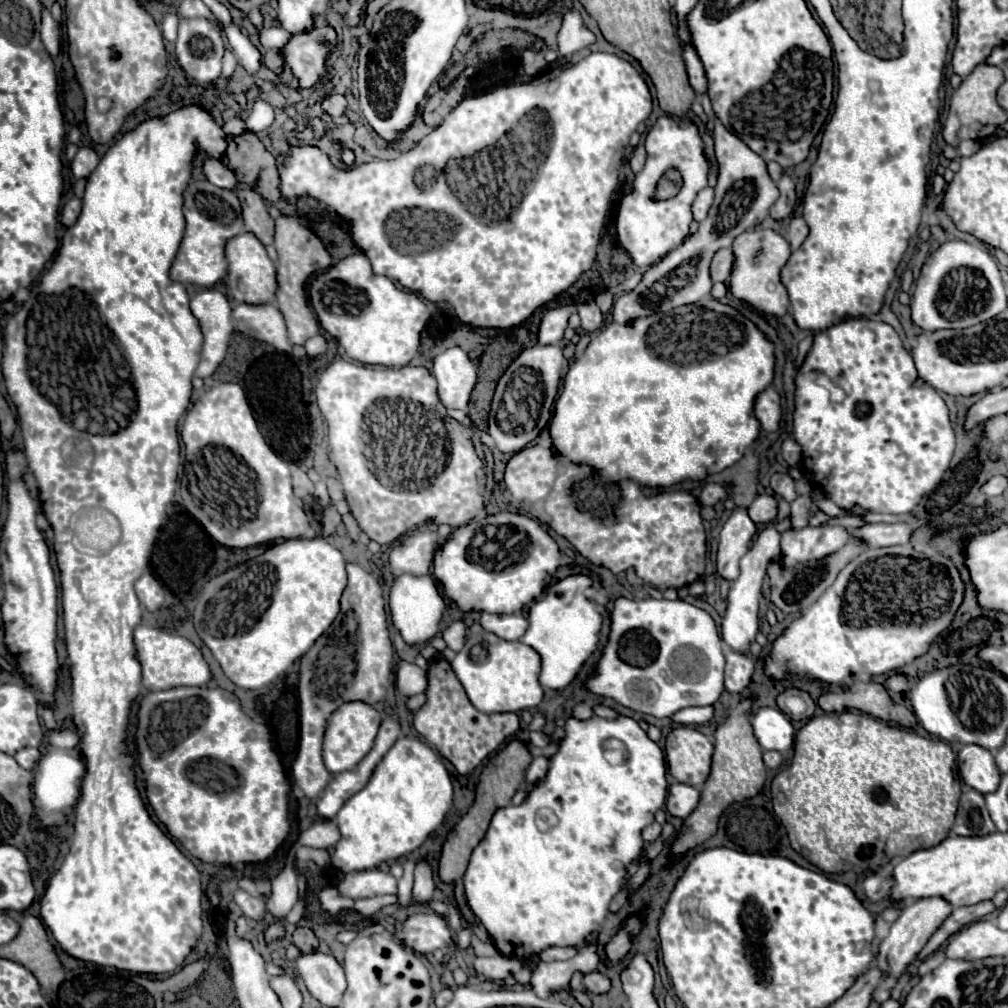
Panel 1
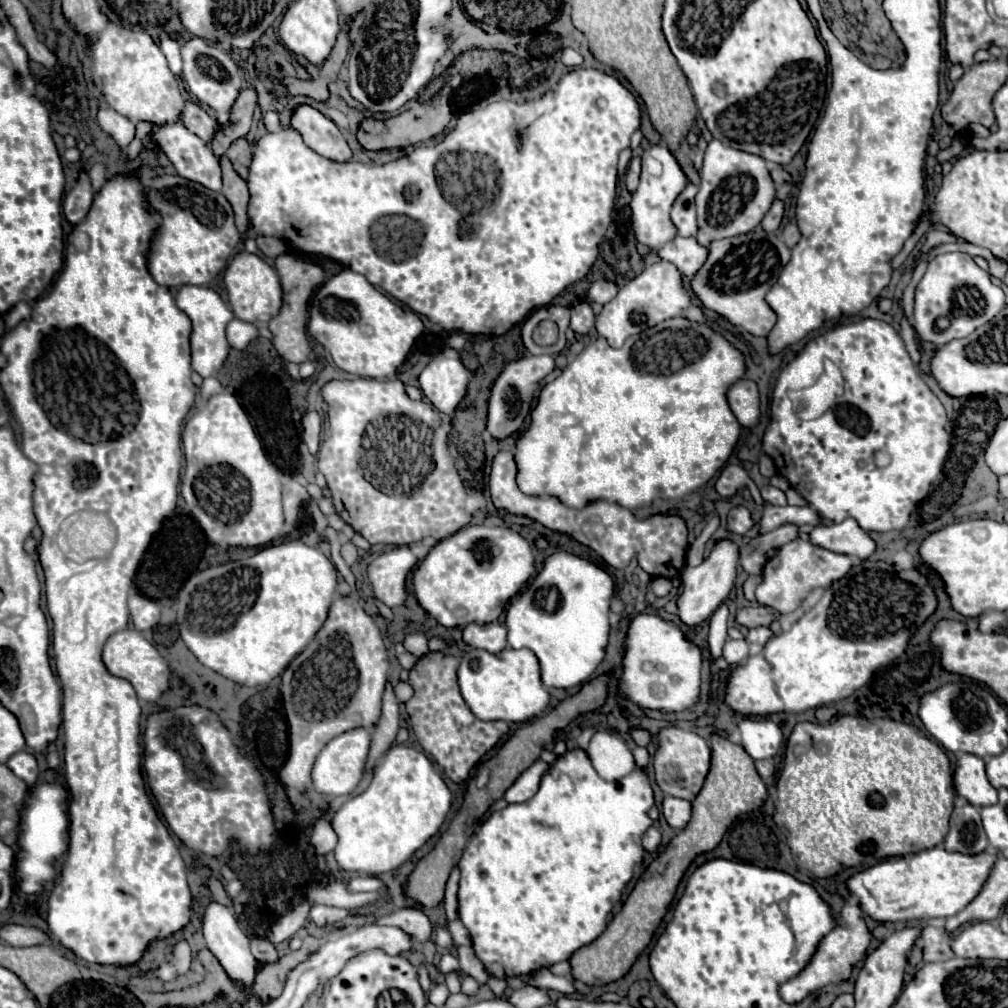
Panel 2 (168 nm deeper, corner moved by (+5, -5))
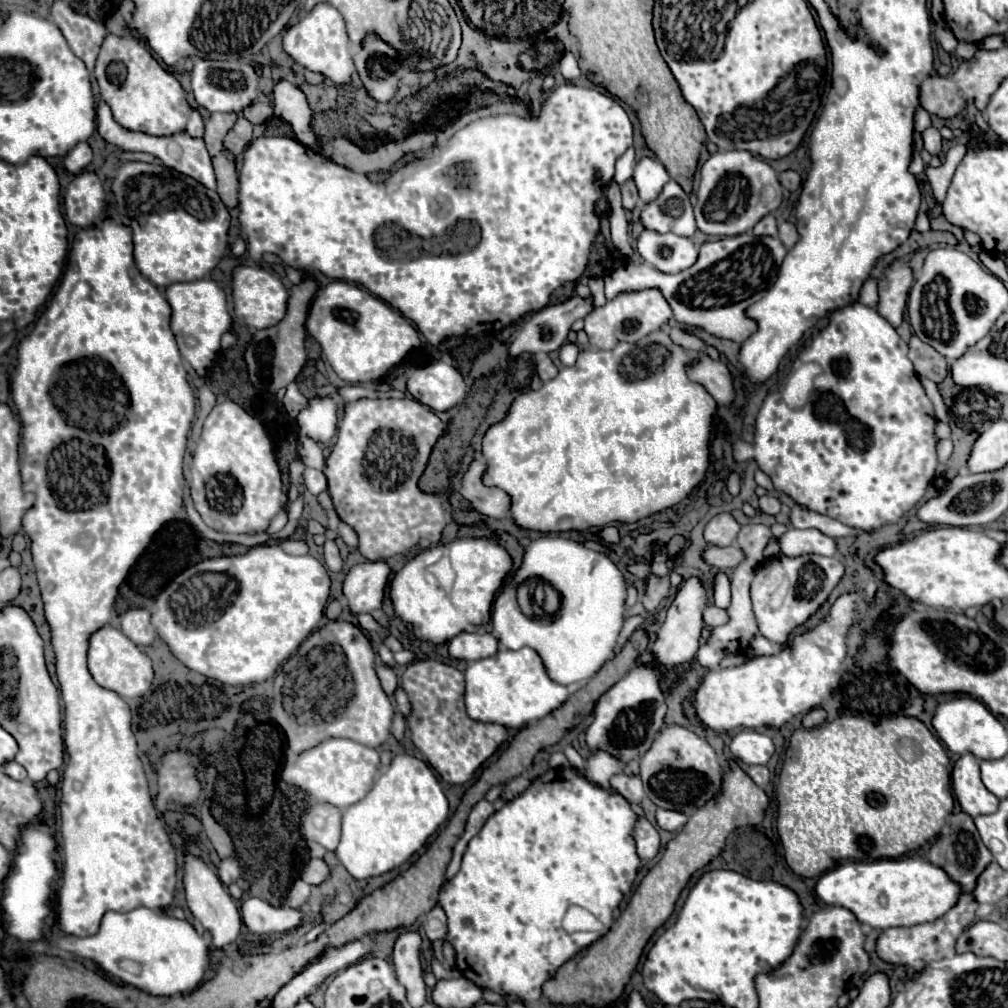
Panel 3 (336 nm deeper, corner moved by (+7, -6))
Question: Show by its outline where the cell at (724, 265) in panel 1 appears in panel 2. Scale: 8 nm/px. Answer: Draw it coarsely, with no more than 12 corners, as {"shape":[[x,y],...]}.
{"shape":[[675,237],[657,253],[687,279],[707,261],[709,251]]}

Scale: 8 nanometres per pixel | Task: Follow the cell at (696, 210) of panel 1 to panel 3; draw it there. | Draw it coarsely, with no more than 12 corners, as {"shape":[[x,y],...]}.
{"shape":[[669,180],[655,202],[641,206],[653,232],[693,236],[693,206]]}

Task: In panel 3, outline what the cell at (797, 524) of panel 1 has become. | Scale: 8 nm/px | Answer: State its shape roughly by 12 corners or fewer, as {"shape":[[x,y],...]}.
{"shape":[[707,546],[703,562],[715,570],[735,568],[743,562],[737,546]]}

